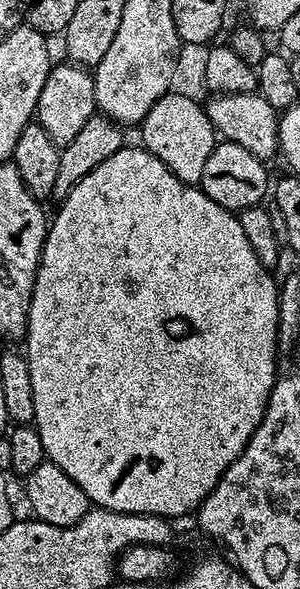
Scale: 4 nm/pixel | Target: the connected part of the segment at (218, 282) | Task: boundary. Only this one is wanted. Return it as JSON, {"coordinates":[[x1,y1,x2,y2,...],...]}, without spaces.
{"coordinates":[[126,147,115,151,115,155,111,155,111,159,103,159,103,163,99,163,99,167,95,167,95,171,83,175,83,179,79,179,79,183,75,183,75,187,71,187,65,200,56,206,57,214,54,217,52,214,51,220,48,222,45,246,37,268,37,278,31,295,29,330,25,333,23,349,29,358,31,367,31,391,35,391,35,415,32,424,37,430,39,439,43,439,43,451,46,458,55,462,59,467,63,467,63,471,67,471,67,475,71,475,71,479,75,479,75,483,79,483,79,487,83,487,83,495,87,495,89,502,98,509,110,509,116,513,150,513,156,517,174,519,173,517,181,517,184,513,192,514,201,506,203,499,217,486,219,479,227,471,227,467,231,467,231,463,235,463,235,459,239,459,243,447,247,447,251,435,255,435,255,427,259,427,259,423,263,419,273,384,277,382,279,376,279,370,277,370,279,285,276,280,273,282,274,274,265,269,263,263,259,263,259,259,255,259,255,251,251,251,251,243,247,243,247,235,243,235,241,218,234,210,224,209,222,205,215,203,215,199,207,196,197,185,187,185,180,181,162,161,155,159,155,155,151,155,144,147,136,148]]}

